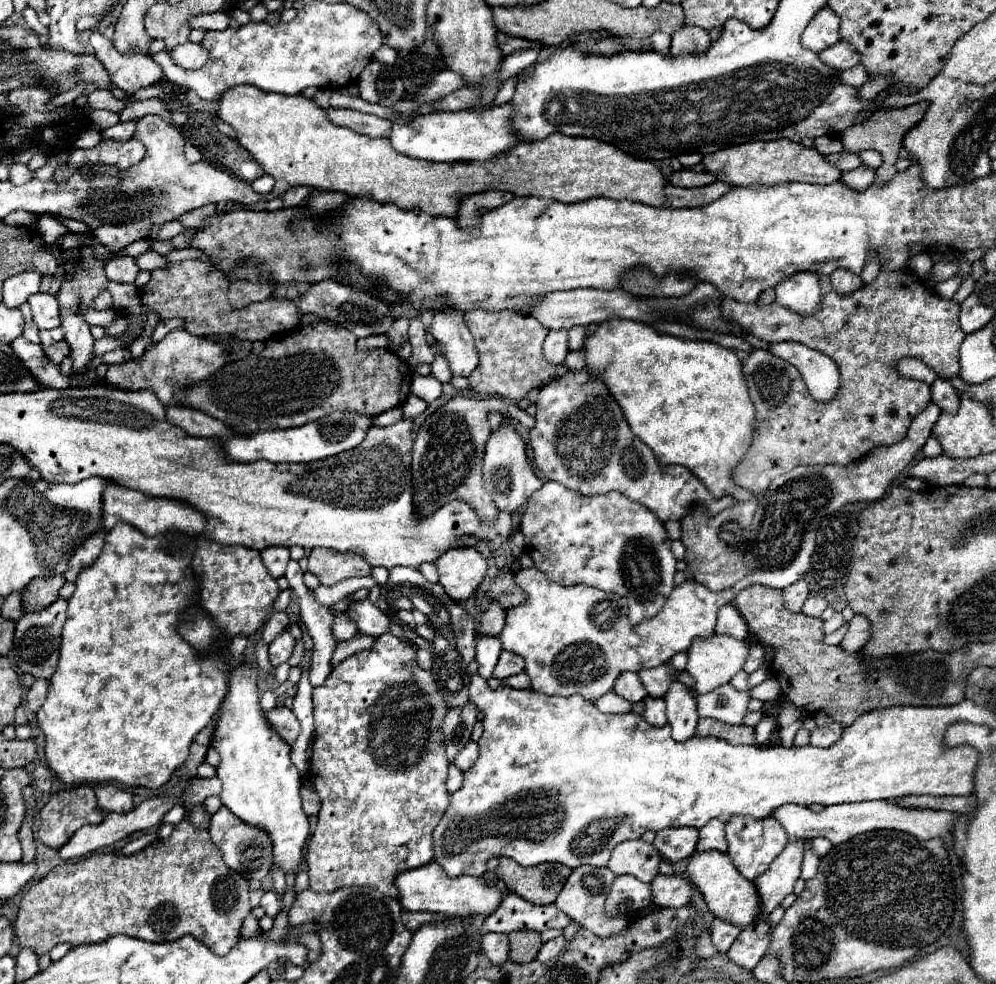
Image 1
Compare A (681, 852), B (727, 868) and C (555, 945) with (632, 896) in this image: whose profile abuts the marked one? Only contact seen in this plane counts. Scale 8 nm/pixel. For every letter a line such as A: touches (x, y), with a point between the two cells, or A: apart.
A: apart
B: apart
C: apart

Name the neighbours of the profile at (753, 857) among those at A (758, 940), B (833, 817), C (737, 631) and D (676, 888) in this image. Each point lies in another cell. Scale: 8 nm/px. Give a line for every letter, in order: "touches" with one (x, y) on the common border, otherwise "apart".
A: apart
B: touches (783, 827)
C: apart
D: apart

